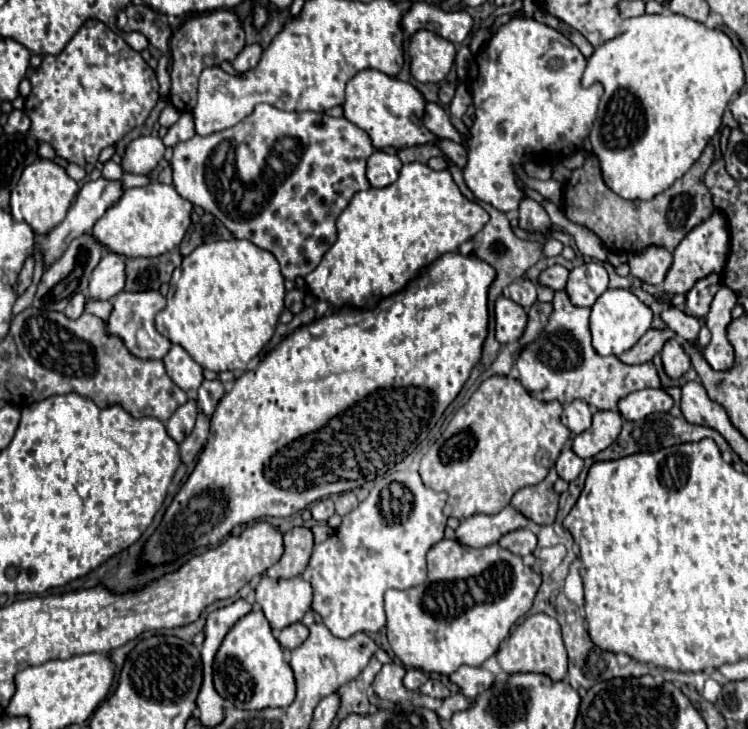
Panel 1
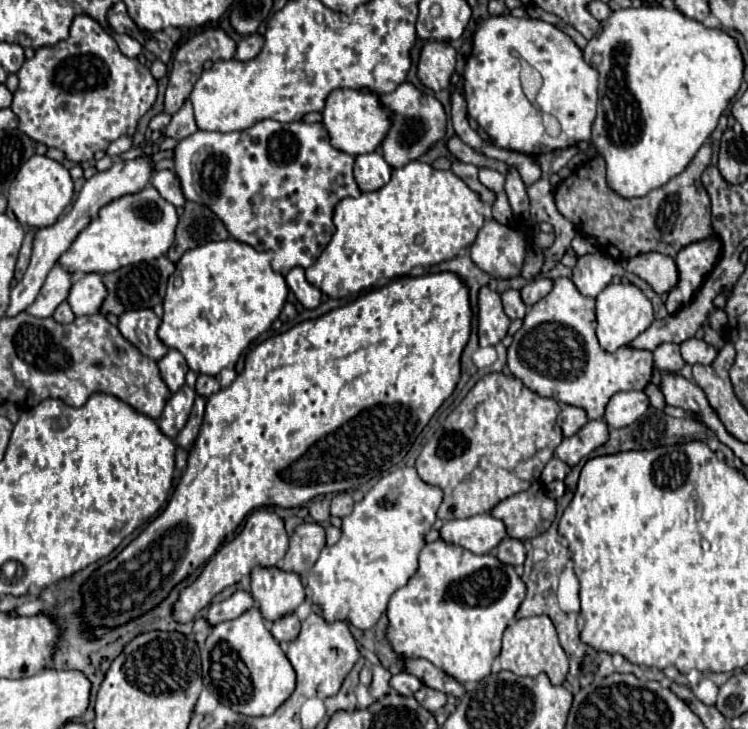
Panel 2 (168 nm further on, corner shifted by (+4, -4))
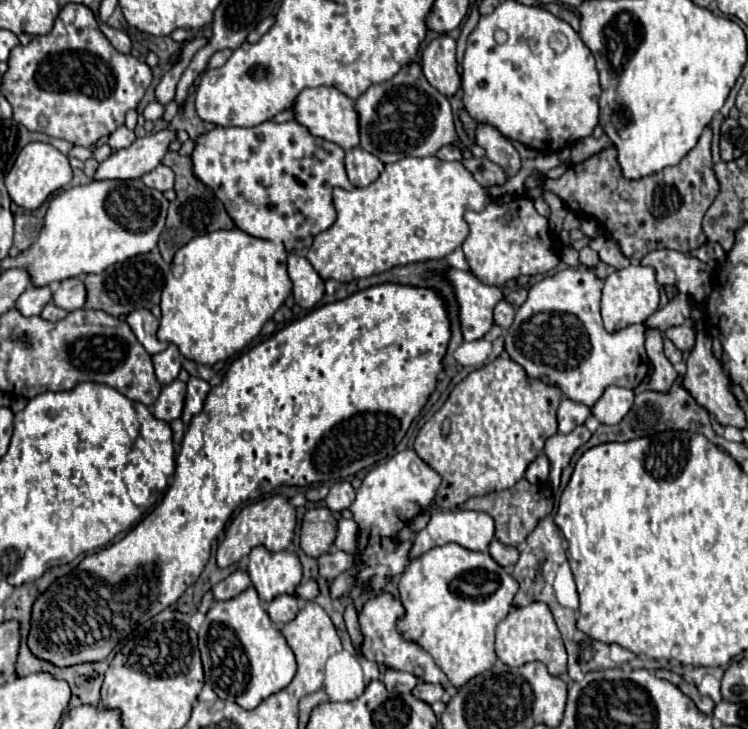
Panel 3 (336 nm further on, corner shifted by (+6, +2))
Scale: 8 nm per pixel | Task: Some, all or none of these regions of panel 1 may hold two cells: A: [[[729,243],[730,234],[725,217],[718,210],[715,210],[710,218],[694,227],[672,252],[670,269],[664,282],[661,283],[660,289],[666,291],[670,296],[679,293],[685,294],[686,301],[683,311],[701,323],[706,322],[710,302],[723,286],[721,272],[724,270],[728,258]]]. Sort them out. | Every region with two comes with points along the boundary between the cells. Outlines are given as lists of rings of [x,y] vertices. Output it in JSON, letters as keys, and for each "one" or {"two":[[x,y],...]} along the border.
{"A":{"two":[[720,274],[712,272],[705,275],[685,294]]}}

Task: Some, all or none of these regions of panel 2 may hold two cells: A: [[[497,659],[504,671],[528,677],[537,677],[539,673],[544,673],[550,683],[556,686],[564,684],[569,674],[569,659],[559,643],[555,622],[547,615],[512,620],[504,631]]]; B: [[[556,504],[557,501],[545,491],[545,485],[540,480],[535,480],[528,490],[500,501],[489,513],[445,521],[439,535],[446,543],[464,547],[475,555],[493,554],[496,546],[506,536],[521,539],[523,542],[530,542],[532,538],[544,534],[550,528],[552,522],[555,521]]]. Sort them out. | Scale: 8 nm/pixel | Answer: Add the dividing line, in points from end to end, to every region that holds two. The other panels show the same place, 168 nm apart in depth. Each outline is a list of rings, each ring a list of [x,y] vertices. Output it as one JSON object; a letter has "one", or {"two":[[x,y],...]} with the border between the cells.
{"A":"one","B":{"two":[[490,514],[498,518],[505,525],[508,535]]}}

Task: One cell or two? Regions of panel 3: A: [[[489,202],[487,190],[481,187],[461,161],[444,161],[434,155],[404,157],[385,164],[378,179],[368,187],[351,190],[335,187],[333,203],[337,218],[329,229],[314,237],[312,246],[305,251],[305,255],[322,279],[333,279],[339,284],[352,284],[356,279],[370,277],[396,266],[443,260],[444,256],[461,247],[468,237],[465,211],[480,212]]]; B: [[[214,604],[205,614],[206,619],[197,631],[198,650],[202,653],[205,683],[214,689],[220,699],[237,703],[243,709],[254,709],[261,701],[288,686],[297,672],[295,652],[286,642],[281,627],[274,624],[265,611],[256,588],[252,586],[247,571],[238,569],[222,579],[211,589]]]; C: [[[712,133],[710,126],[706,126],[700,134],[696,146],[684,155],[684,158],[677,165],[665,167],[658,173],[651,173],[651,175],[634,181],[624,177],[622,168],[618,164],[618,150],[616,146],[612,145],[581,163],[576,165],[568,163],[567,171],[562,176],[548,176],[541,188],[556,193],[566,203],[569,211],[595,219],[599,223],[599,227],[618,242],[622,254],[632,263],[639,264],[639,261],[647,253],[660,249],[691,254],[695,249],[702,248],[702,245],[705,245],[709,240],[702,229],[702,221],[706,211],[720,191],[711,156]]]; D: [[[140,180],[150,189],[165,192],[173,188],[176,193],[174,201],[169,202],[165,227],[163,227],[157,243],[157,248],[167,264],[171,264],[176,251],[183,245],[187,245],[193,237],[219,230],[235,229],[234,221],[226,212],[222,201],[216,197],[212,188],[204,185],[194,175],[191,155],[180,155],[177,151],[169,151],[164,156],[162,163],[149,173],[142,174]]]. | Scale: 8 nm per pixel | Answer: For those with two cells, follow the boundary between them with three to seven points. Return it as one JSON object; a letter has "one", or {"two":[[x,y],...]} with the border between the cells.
{"A":"one","B":{"two":[[251,584],[234,596],[223,600],[214,600]]},"C":"one","D":{"two":[[161,163],[166,164],[173,172],[173,187]]}}

